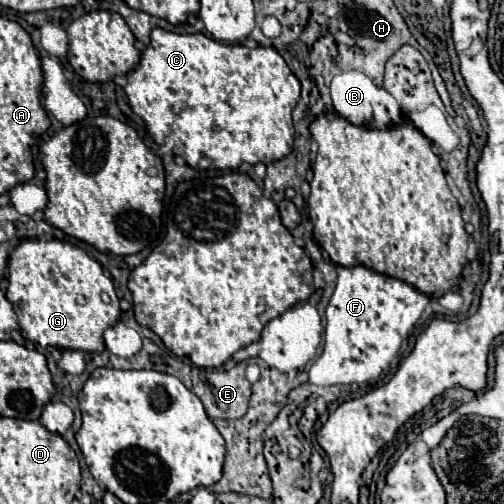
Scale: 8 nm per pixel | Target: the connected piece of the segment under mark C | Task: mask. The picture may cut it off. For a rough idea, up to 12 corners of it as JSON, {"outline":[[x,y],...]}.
{"outline":[[154,28],[124,90],[194,170],[292,152],[276,48]]}

